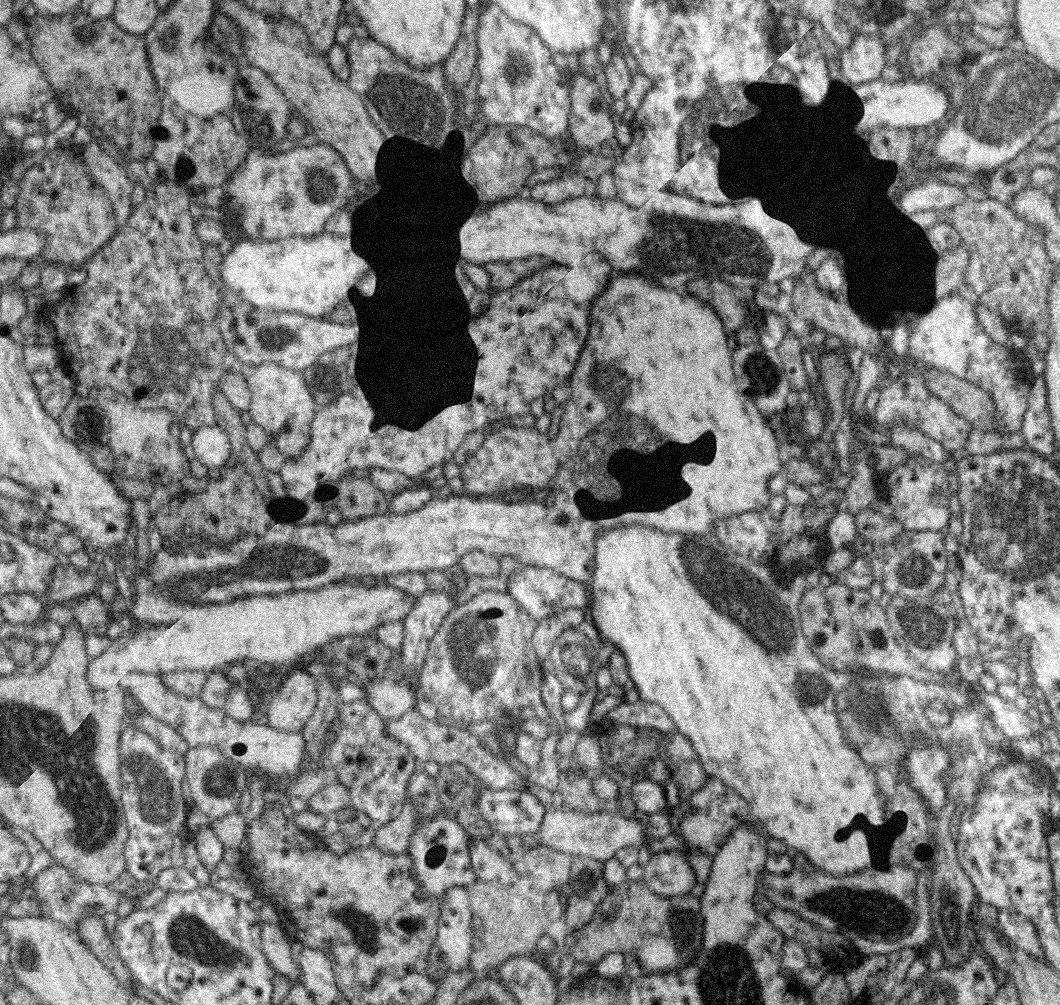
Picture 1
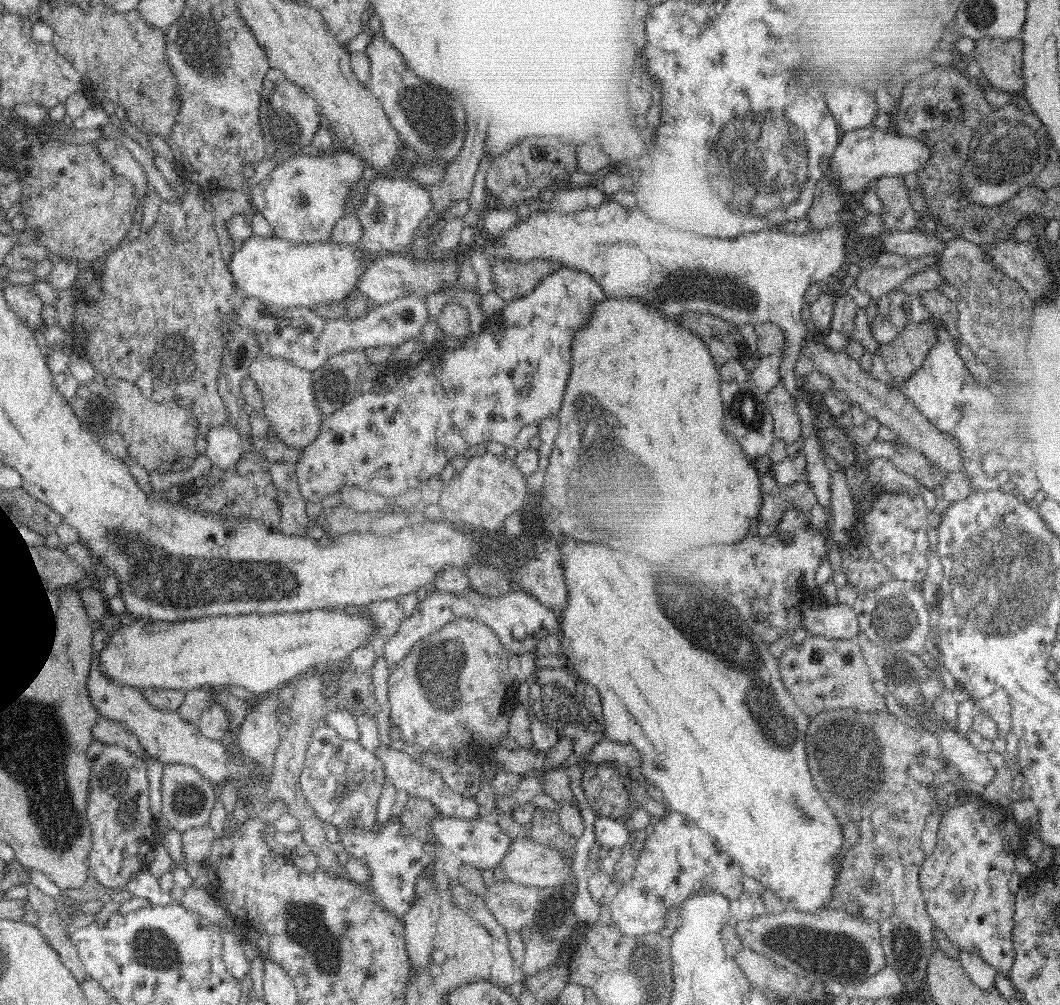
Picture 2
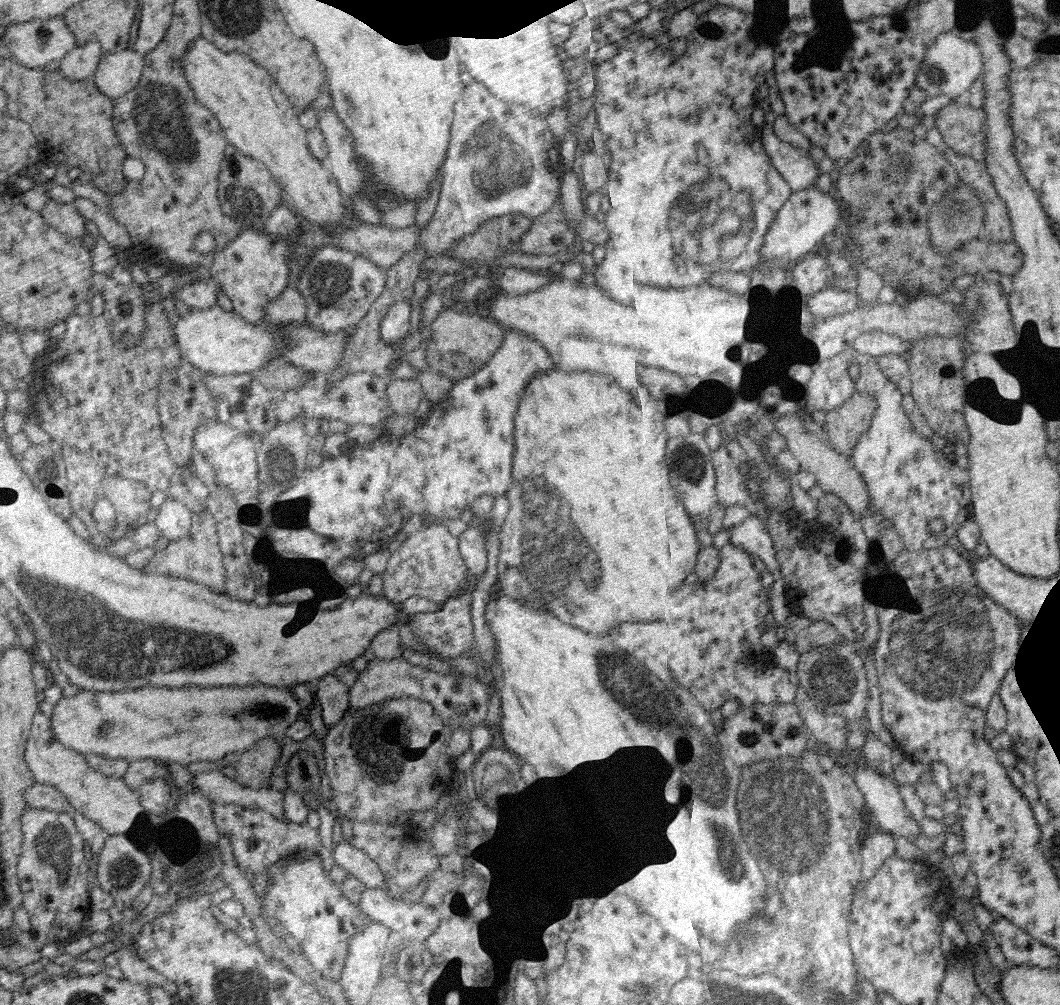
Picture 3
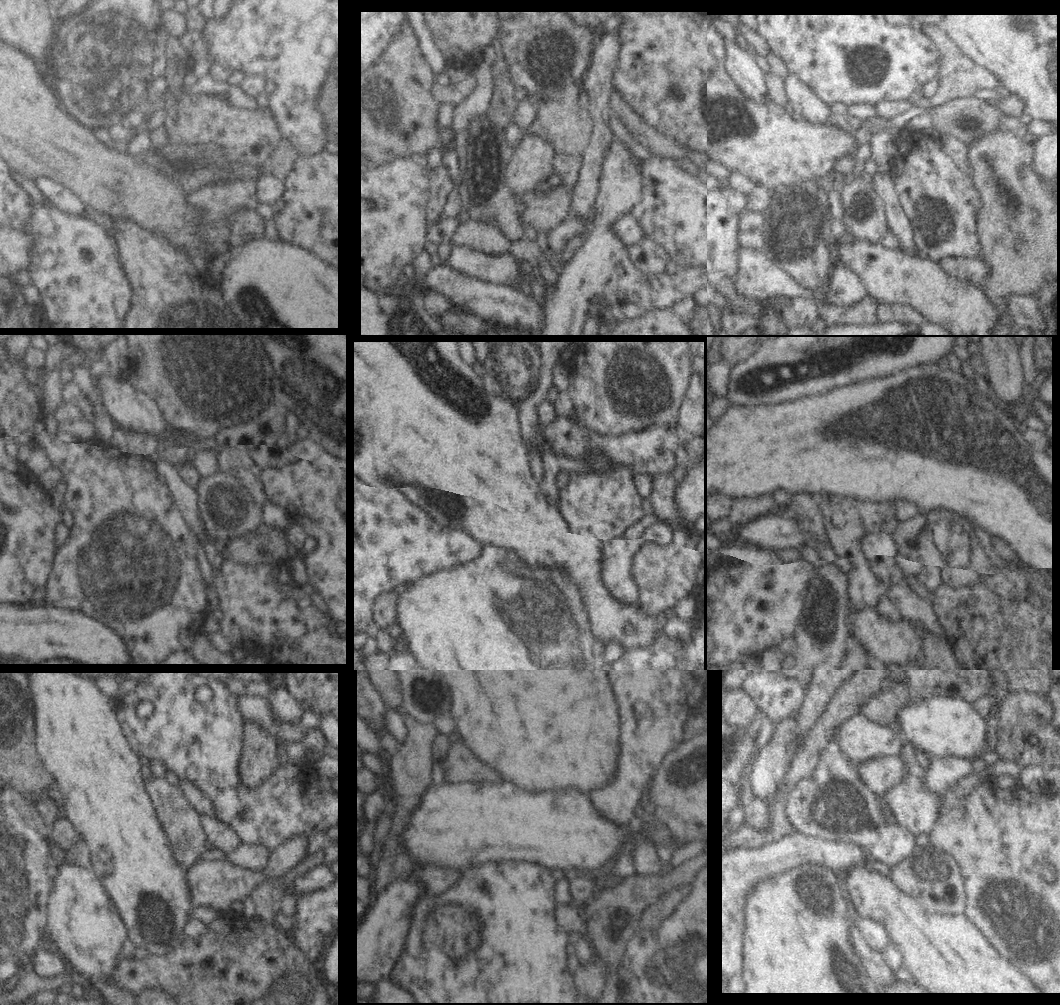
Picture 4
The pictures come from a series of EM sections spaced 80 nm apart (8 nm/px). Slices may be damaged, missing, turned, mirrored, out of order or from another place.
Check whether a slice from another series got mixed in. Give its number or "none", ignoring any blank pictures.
none

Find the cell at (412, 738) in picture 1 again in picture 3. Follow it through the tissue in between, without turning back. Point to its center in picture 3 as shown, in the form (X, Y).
(358, 862)

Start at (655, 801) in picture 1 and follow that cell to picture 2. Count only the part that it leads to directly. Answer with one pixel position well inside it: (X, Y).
(609, 832)

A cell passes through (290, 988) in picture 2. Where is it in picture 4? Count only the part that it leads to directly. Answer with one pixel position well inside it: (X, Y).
(741, 67)

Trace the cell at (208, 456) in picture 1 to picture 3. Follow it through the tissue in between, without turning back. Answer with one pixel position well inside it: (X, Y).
(174, 519)

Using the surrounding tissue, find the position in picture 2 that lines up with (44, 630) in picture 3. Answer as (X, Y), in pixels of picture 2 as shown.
(98, 563)

